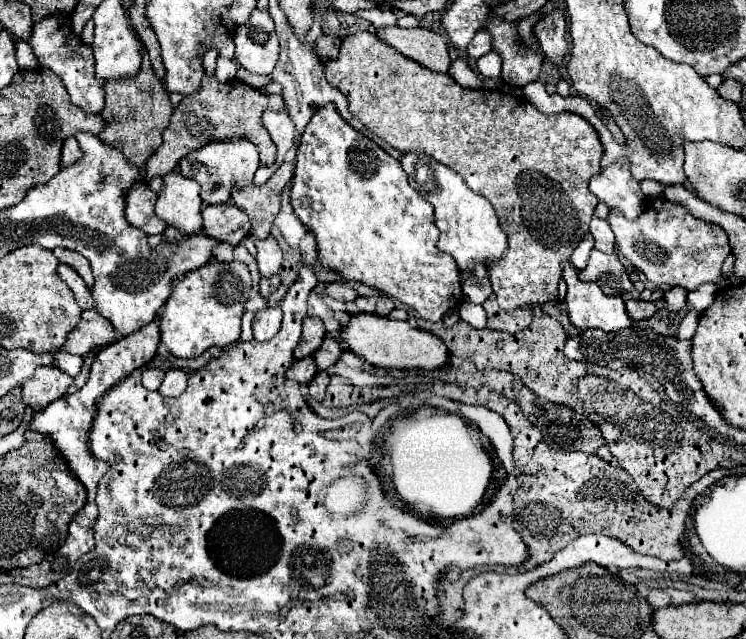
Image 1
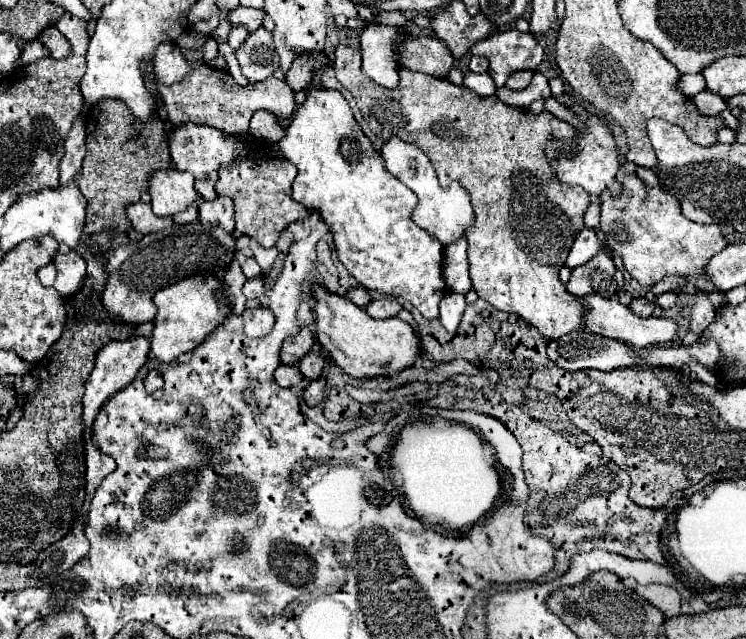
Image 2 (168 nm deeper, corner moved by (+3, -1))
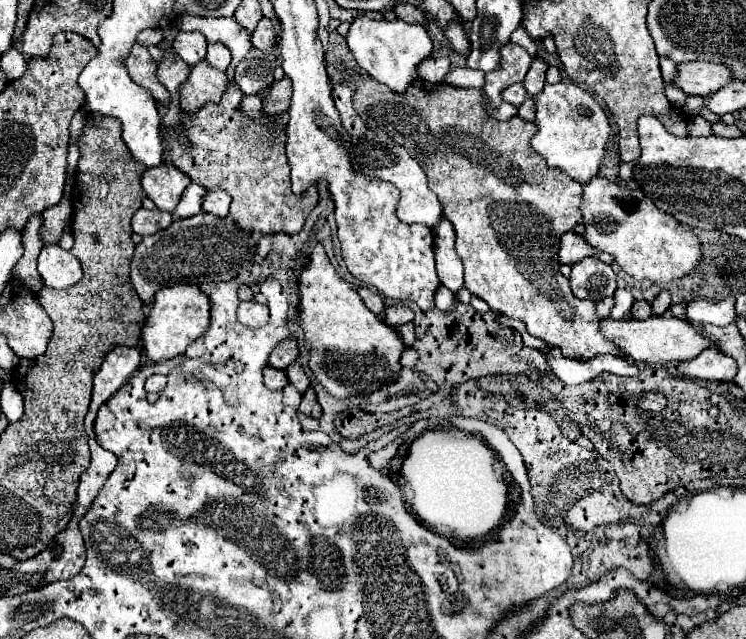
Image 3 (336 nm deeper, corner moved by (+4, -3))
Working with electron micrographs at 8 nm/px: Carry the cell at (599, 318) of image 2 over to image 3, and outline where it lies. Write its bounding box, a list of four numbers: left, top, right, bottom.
[601,317,715,363]

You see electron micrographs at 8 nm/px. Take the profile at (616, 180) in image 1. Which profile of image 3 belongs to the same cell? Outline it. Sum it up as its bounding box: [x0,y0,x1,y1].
[531,83,611,185]

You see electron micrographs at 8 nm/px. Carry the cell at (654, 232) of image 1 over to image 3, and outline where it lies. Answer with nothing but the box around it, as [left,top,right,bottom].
[581,177,703,285]

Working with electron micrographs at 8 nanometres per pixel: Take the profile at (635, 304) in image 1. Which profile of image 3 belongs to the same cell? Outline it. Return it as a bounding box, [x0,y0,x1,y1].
[631,301,653,319]

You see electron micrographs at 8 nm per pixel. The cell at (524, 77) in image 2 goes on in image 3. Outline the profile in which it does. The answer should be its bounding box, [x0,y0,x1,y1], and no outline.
[503,83,527,107]

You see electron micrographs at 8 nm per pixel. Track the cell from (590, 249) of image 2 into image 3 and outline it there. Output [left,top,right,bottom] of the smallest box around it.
[559,233,601,265]

